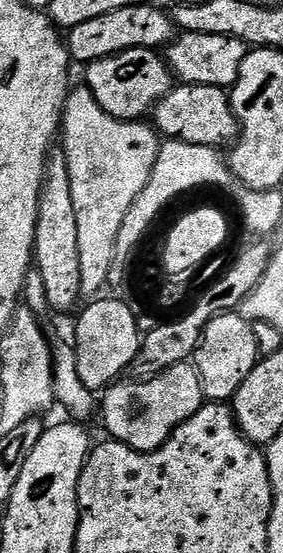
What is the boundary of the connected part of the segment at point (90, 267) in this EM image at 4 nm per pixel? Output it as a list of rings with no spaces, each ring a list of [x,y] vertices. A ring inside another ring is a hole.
[[[85,83],[67,95],[61,126],[61,149],[66,153],[69,183],[77,215],[77,238],[80,247],[81,283],[84,290],[108,284],[115,248],[129,207],[145,191],[151,178],[161,137],[150,124],[122,121],[109,115],[95,102],[93,91]]]

